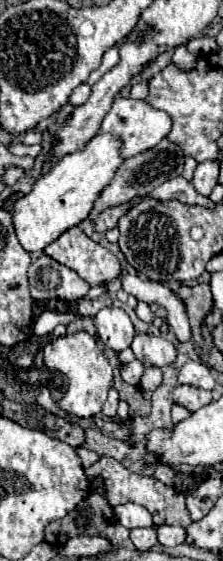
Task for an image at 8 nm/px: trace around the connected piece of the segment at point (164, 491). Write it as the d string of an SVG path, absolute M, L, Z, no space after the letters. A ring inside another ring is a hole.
M99 458L97 464L85 468L87 476L89 478L95 478L95 476L101 476L103 482L105 482L105 498L111 506L119 506L119 504L127 504L127 502L135 502L135 504L141 504L145 506L151 514L153 514L153 522L155 526L161 526L161 524L175 524L175 526L189 526L193 520L189 518L189 512L187 512L187 506L185 506L185 496L183 494L177 494L171 486L155 480L155 478L149 478L149 476L139 476L139 474L133 474L129 472L127 468L123 468L117 460L113 458Z

